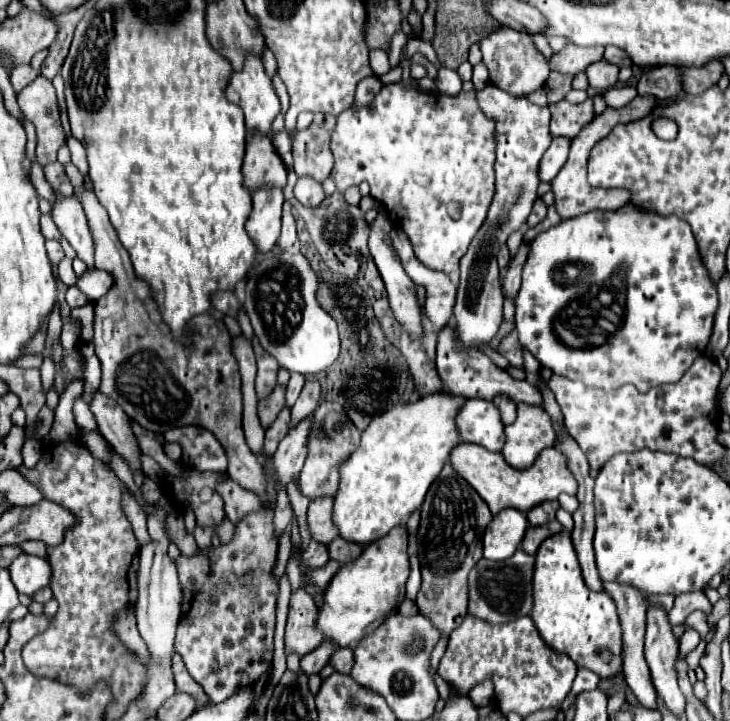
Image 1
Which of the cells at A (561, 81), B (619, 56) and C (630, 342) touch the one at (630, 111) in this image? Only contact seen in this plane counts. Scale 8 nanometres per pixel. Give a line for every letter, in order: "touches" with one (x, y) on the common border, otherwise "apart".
A: apart
B: apart
C: touches (596, 209)

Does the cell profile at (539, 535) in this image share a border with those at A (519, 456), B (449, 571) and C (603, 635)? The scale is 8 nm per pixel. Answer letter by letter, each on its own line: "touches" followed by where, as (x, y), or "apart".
A: apart
B: apart
C: touches (545, 539)

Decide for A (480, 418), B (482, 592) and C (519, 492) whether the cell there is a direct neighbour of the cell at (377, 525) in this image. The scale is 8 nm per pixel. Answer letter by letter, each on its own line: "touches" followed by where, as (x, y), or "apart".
A: touches (456, 423)
B: apart
C: touches (451, 450)

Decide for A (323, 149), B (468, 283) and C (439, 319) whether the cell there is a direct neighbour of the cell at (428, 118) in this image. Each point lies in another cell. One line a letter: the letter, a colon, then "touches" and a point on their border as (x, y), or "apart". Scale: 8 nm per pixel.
A: touches (330, 144)
B: touches (494, 176)
C: touches (417, 257)

